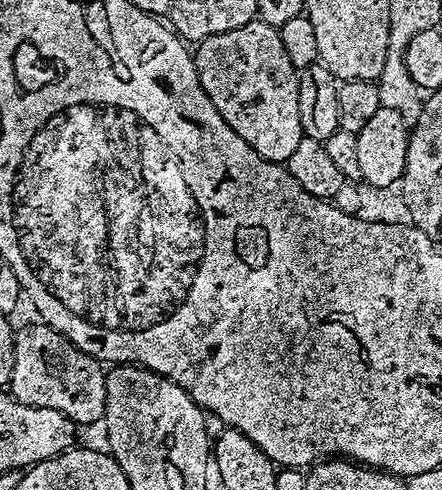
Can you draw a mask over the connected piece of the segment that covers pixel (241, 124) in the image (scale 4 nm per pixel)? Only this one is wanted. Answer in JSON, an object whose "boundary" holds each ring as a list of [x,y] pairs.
{"boundary":[[[251,25],[203,39],[196,47],[196,66],[200,85],[223,122],[261,159],[285,164],[304,133],[300,125],[299,72],[288,61],[277,30]]]}

